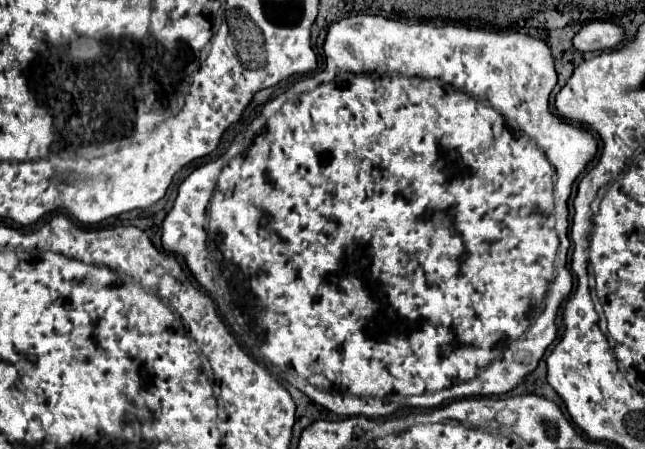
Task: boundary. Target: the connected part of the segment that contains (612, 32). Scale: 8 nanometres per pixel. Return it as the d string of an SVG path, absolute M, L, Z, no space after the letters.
M590 21L574 37L574 47L582 53L614 49L626 39L626 29L612 21Z

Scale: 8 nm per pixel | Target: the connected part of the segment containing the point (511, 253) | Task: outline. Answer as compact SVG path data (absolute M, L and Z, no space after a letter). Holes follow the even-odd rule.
M350 15L350 17L340 19L338 23L334 23L334 25L328 29L328 35L326 35L326 39L324 39L324 55L326 55L326 57L324 57L326 67L324 67L322 71L318 71L316 75L312 75L312 79L306 77L306 79L298 81L296 85L292 85L285 93L287 99L282 105L278 105L278 99L276 99L276 101L270 101L268 105L264 105L264 111L276 111L276 113L274 113L272 117L268 117L268 121L260 127L260 131L242 145L242 151L240 151L234 159L230 159L230 163L228 163L224 169L222 169L222 159L218 158L216 161L210 161L210 163L194 169L194 171L182 181L182 185L178 187L178 197L176 197L176 201L174 201L170 213L168 213L168 215L170 215L170 223L162 223L162 247L164 247L164 251L182 255L184 261L186 261L188 271L193 275L198 285L200 285L200 288L210 296L214 295L214 283L216 283L216 291L218 291L218 293L214 295L216 305L218 305L220 313L222 313L224 317L228 317L228 323L232 323L232 325L228 325L228 327L230 327L236 335L242 337L242 341L244 341L244 345L246 345L248 351L252 351L252 343L254 343L256 349L260 351L260 355L266 359L266 363L278 367L280 371L290 371L290 369L292 369L292 375L294 375L296 379L300 379L300 383L294 383L294 385L296 385L302 393L306 393L314 403L326 407L328 411L332 411L332 413L336 413L336 415L342 415L342 417L362 415L362 417L368 417L368 419L388 417L388 415L396 413L400 407L404 407L404 403L406 403L406 407L440 407L442 403L452 401L452 399L504 395L504 393L516 389L516 387L524 381L524 377L538 367L538 361L542 359L544 351L548 349L548 345L550 345L550 343L556 339L556 335L558 335L558 327L556 327L558 307L560 307L560 303L562 303L562 301L570 295L570 291L572 291L572 275L570 275L570 271L568 271L568 267L566 267L566 263L568 263L568 247L570 247L570 241L568 241L568 225L570 225L570 223L568 223L568 197L570 197L570 193L572 193L572 183L574 183L574 179L586 169L586 165L594 159L594 155L596 155L596 151L598 151L598 143L596 143L596 139L592 137L592 133L588 133L584 127L576 127L576 125L564 121L562 117L551 113L549 109L550 93L552 93L552 89L554 89L554 85L556 85L556 69L554 69L554 57L552 57L550 47L548 47L542 39L536 39L536 37L532 37L532 35L526 35L526 33L521 33L515 29L494 31L494 29L462 27L462 25L452 25L452 23L450 23L450 25L444 25L444 27L434 27L432 23L404 23L404 21L386 19L386 17L380 17L380 15ZM420 77L424 77L426 81L438 81L438 79L440 79L440 81L434 83L434 85L430 85L430 87L428 87L428 85L424 87L422 83L416 83L416 79L420 79ZM420 93L424 93L424 97L430 99L430 103L420 103L420 101L418 101L418 99L420 99ZM478 99L490 101L490 105L492 105L494 109L492 109L488 103L478 101ZM208 199L210 199L212 219L210 219L210 223L208 223L207 235L206 211L208 211ZM558 235L560 235L560 251L558 251L558 257L556 257L556 279L552 281L552 275L554 275L552 259L554 259L554 255L556 255L559 246ZM542 301L544 301L544 309L542 309L542 315L539 315L536 319ZM438 369L440 369L440 391L430 391L428 387L430 387L430 383L436 383L436 373L438 373Z

